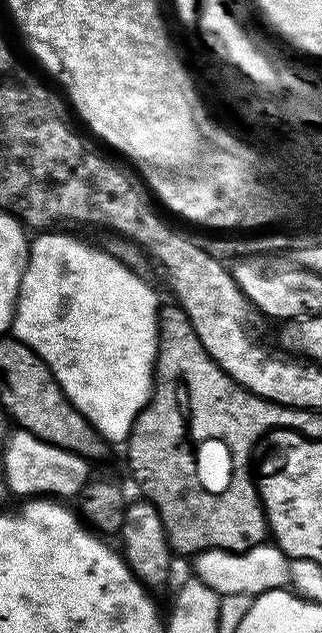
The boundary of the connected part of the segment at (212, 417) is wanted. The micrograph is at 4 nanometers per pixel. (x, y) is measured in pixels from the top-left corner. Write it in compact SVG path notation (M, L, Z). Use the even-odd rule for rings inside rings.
M224 385L224 389L220 389L220 395L218 397L196 397L198 401L194 403L194 409L186 409L187 415L194 415L194 437L196 441L192 443L186 443L186 445L180 445L178 439L158 439L158 431L150 427L150 423L146 421L144 425L138 427L138 431L131 431L128 434L126 440L126 448L128 447L128 467L132 470L132 479L140 486L139 494L148 502L153 503L158 509L158 513L162 517L162 525L164 526L164 532L168 534L168 546L173 552L176 551L180 555L189 555L189 557L195 557L200 552L210 550L222 550L229 552L244 552L250 550L251 547L256 547L263 544L265 540L269 538L270 532L268 530L268 522L264 520L264 509L260 505L260 497L256 493L256 484L254 482L253 472L250 470L250 463L248 467L248 458L252 455L252 446L259 441L264 435L264 422L267 421L272 427L284 427L280 429L291 429L293 432L300 431L304 427L304 419L306 419L305 412L297 411L295 409L285 410L282 406L272 404L269 399L259 399L257 395L251 395L249 391L245 391L243 387L234 385Z

